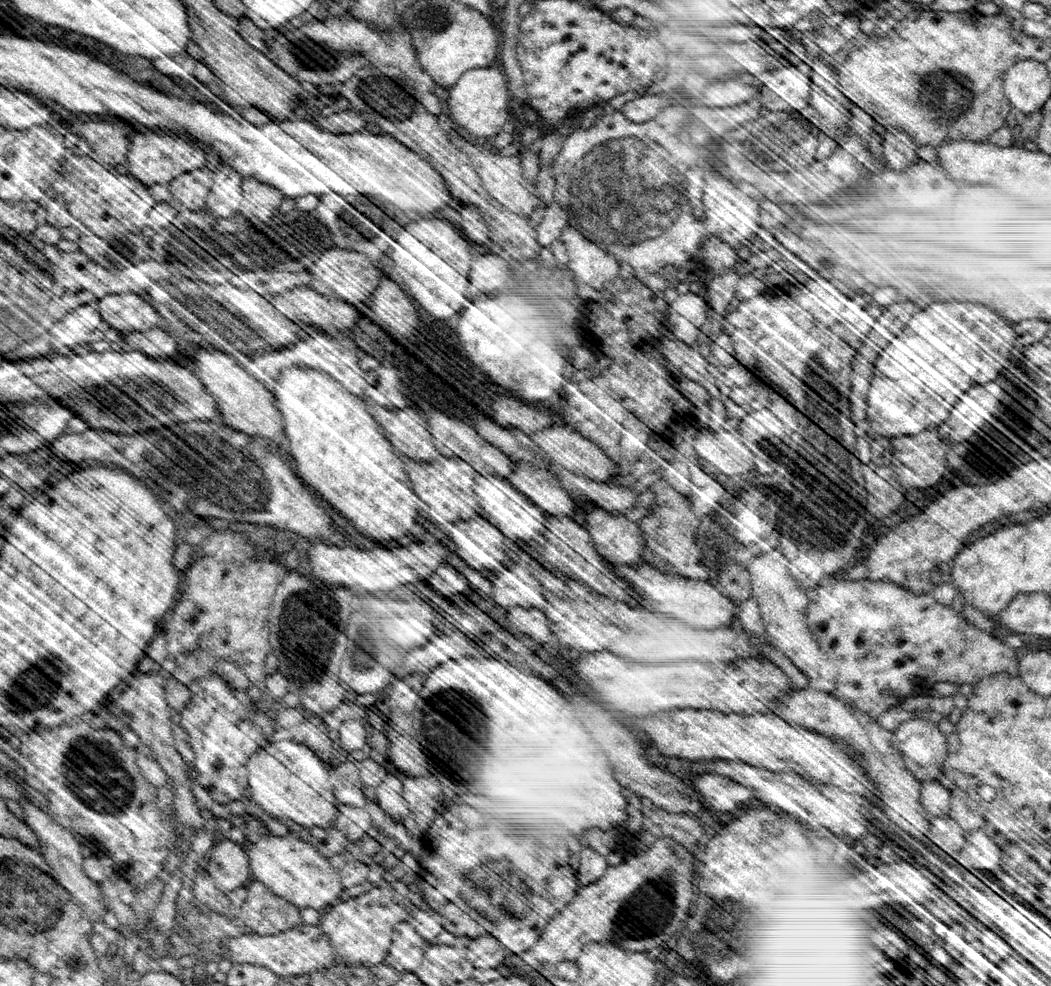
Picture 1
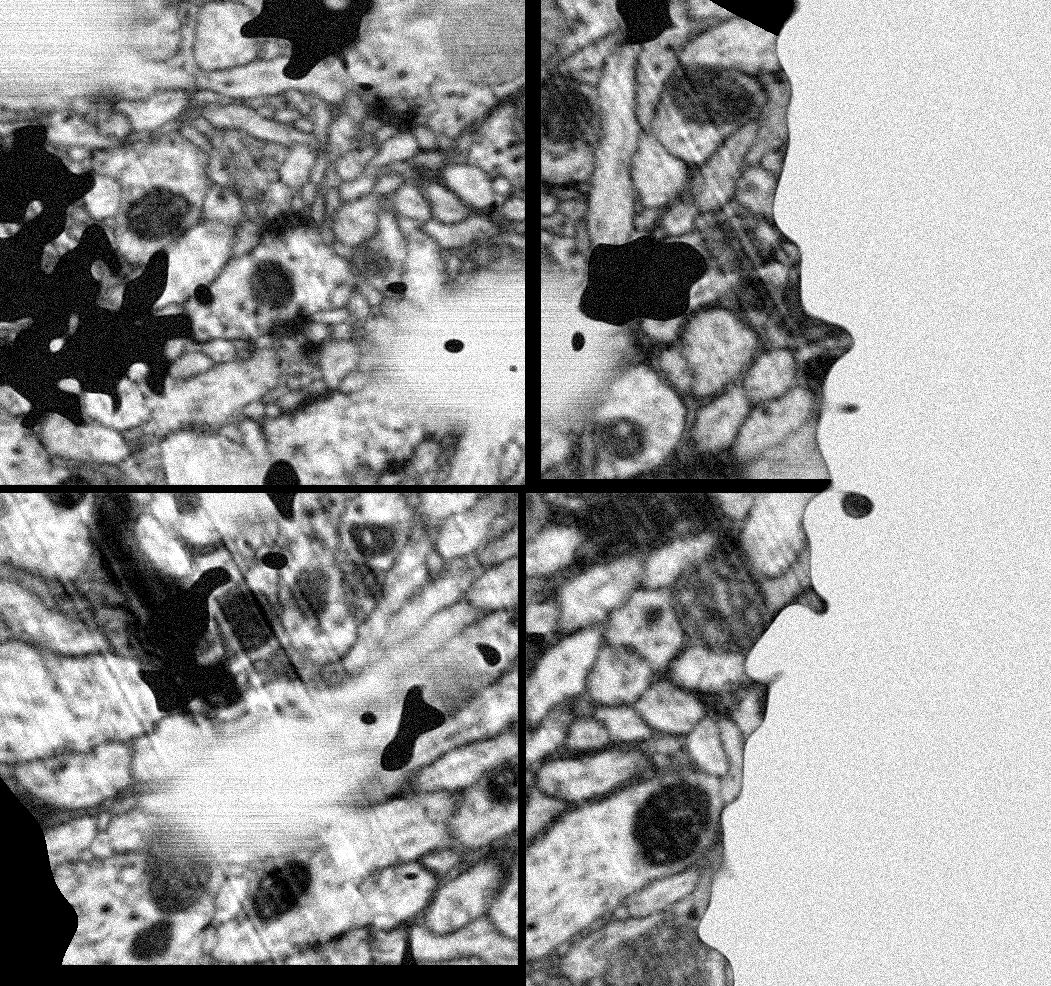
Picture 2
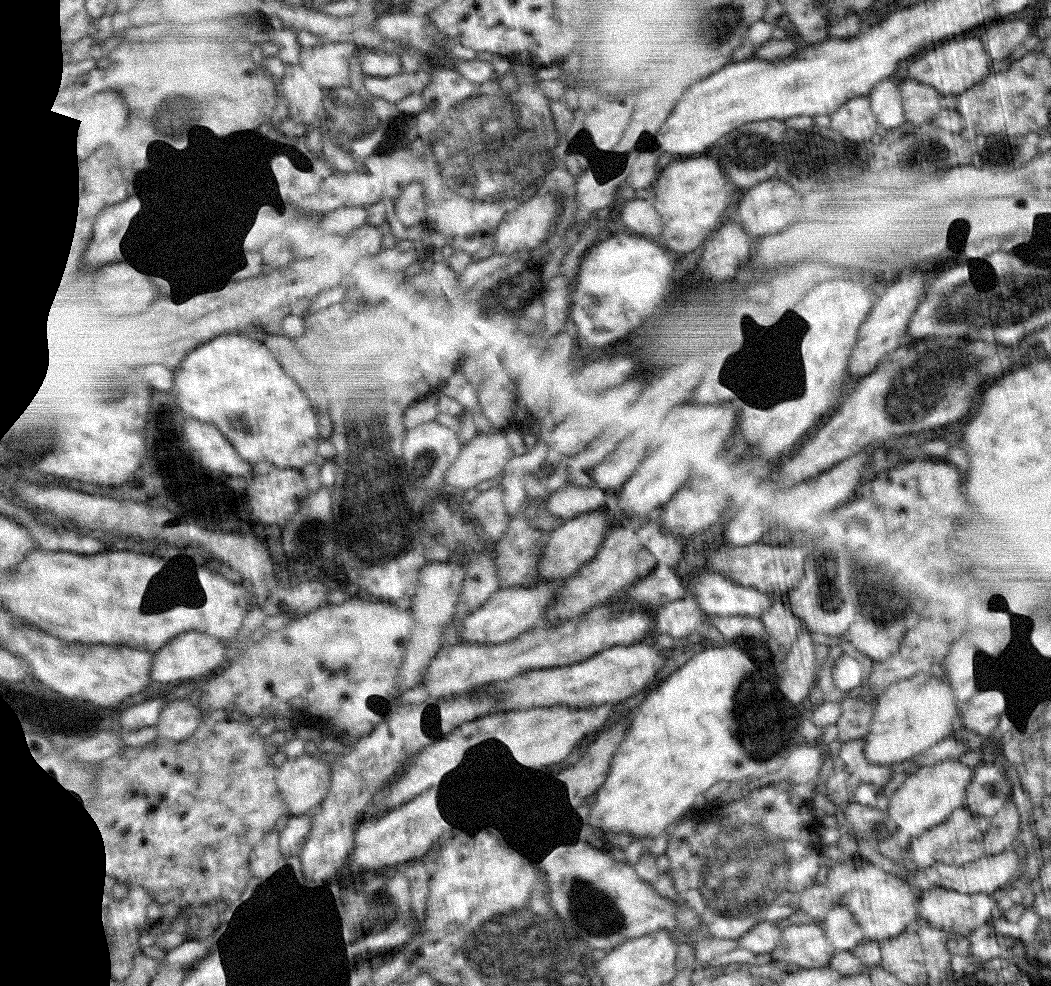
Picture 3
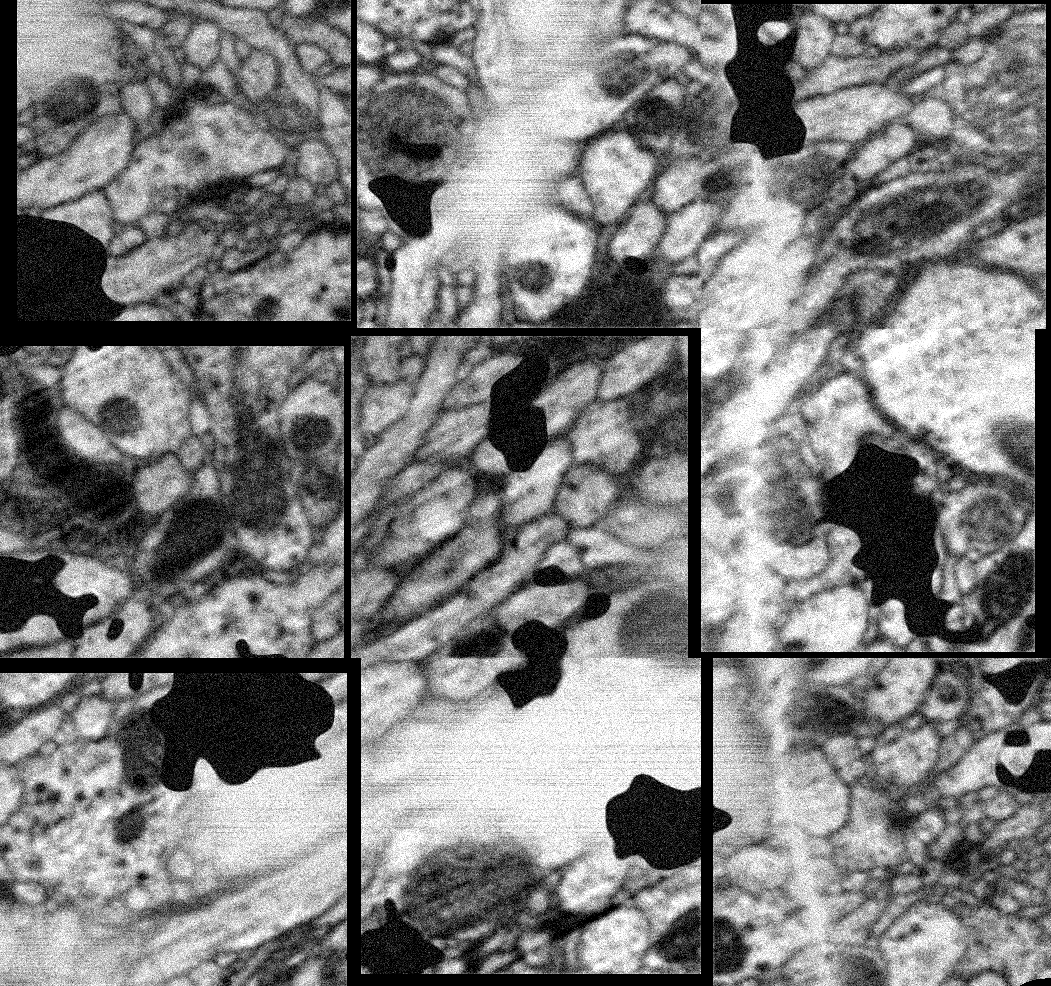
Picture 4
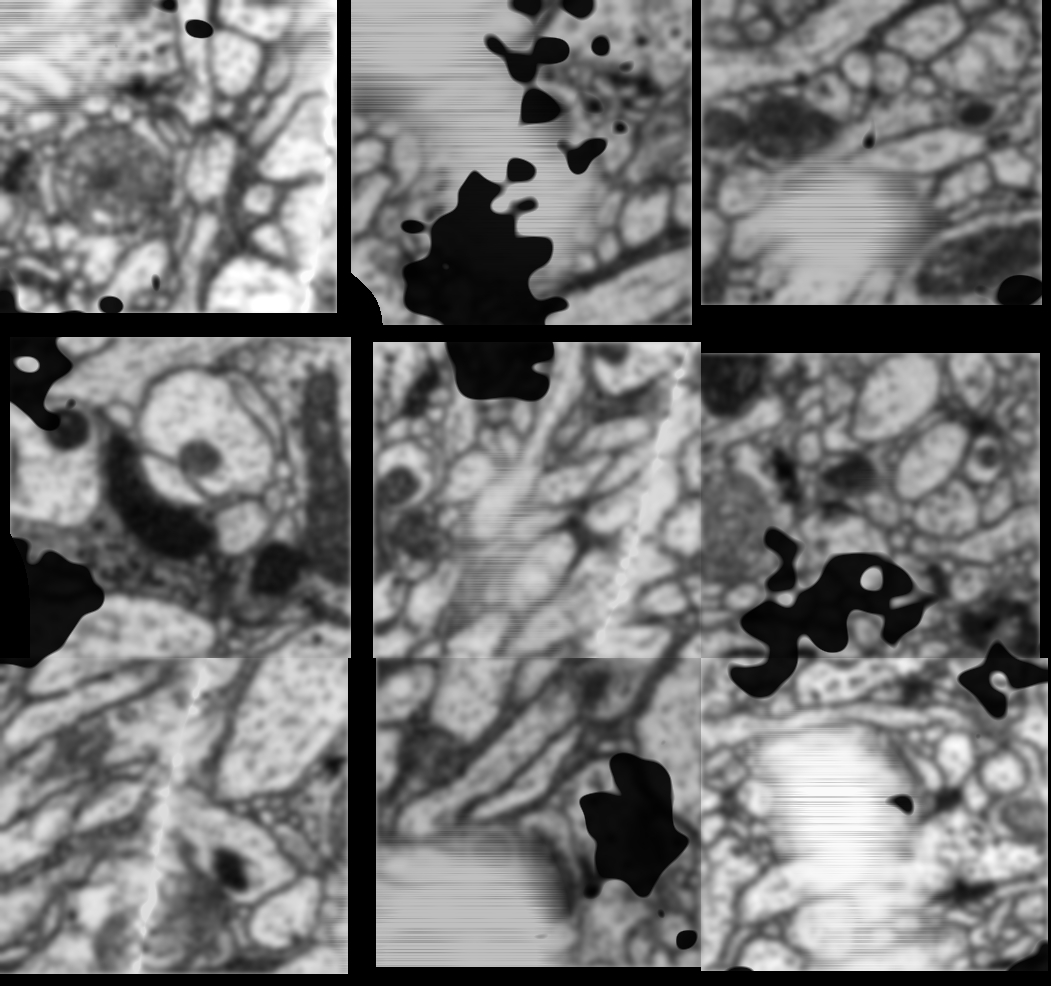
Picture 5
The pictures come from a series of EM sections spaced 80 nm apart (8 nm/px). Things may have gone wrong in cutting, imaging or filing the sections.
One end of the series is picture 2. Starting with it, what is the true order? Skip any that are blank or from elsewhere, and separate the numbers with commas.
2, 4, 5, 3, 1

